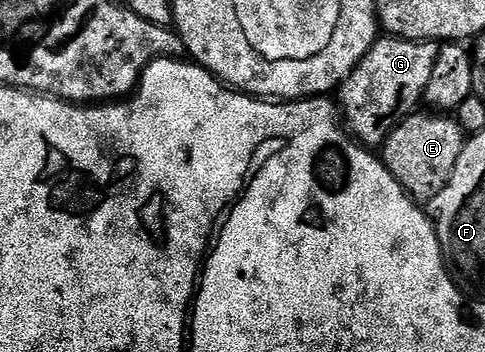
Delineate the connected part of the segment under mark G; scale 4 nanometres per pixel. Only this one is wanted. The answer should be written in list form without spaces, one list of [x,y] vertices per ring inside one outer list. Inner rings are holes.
[[[389,34],[375,40],[368,54],[364,54],[362,61],[352,70],[352,74],[348,74],[348,78],[336,92],[345,127],[352,133],[353,139],[363,146],[385,144],[388,134],[392,134],[399,122],[405,120],[423,103],[426,87],[432,78],[432,66],[436,66],[438,49],[437,43],[428,40],[399,40]]]

